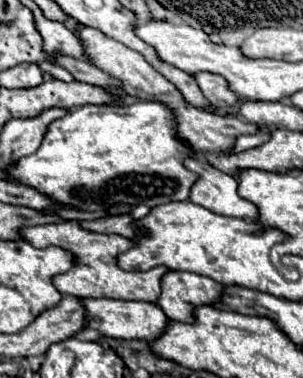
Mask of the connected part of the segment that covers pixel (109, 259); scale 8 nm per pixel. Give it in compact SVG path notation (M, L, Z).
M63 220L45 226L27 226L21 230L21 238L37 248L59 246L75 256L73 268L67 274L53 276L53 286L61 294L71 294L77 298L115 298L115 300L143 300L157 302L161 294L161 276L169 270L165 266L155 266L149 272L125 272L117 266L117 254L127 252L133 242L117 234L97 234L81 228L79 220Z

